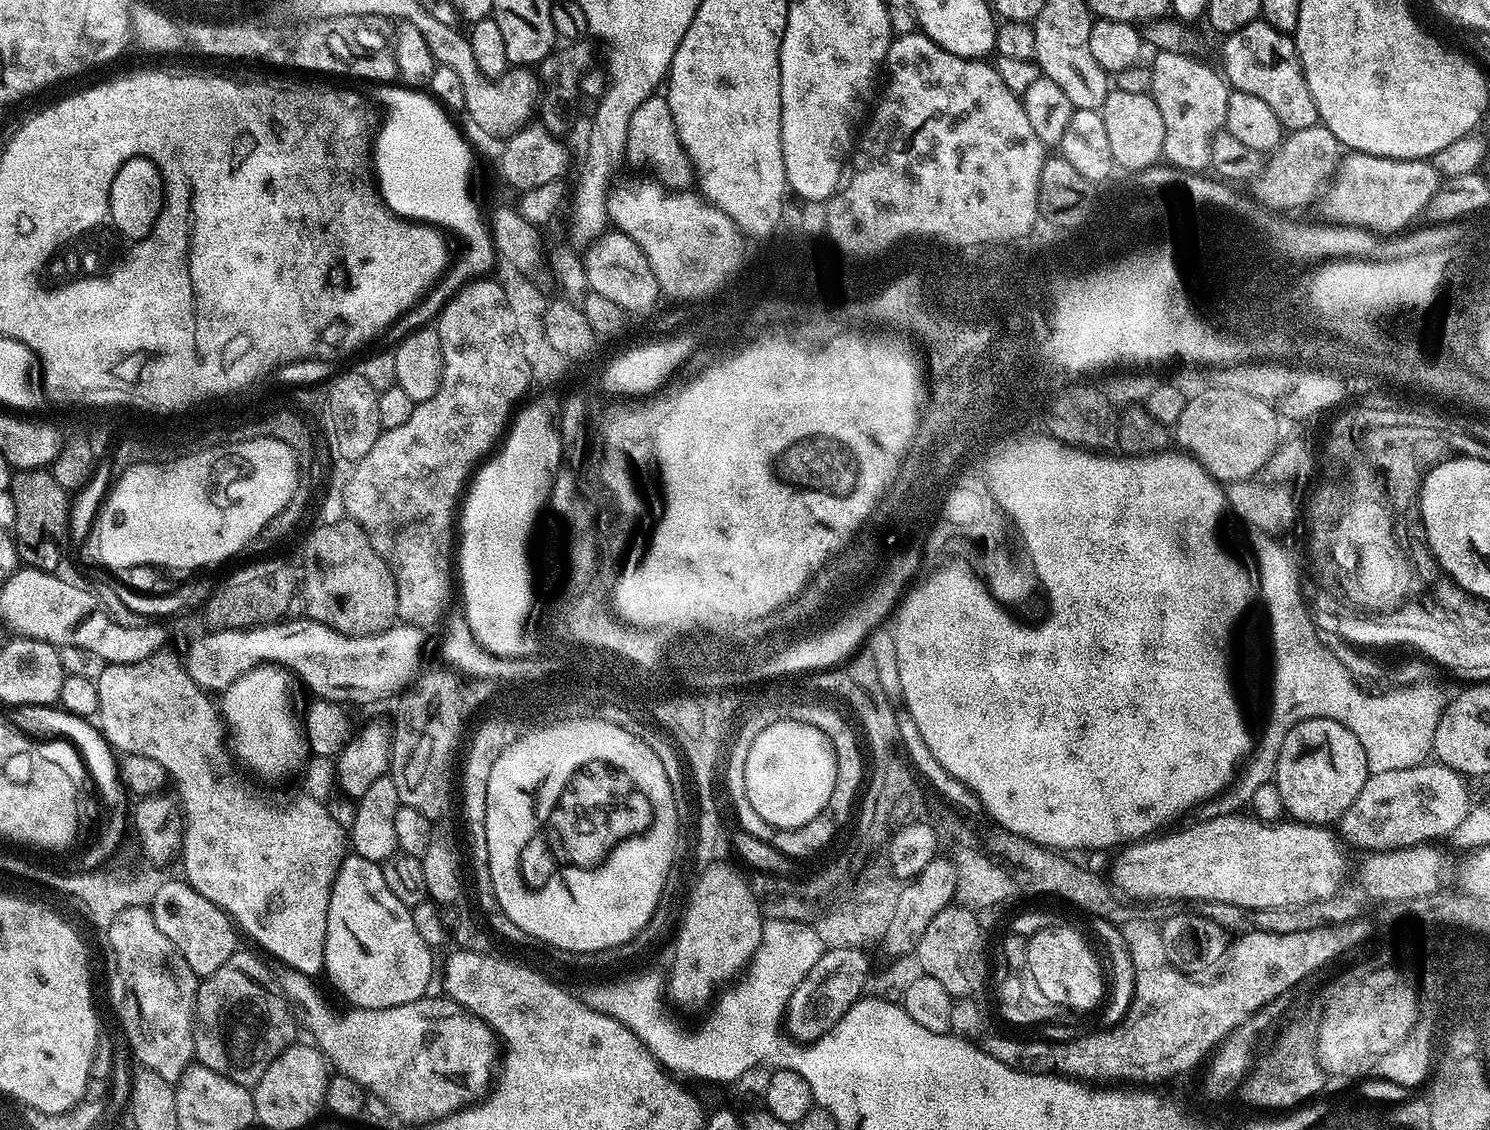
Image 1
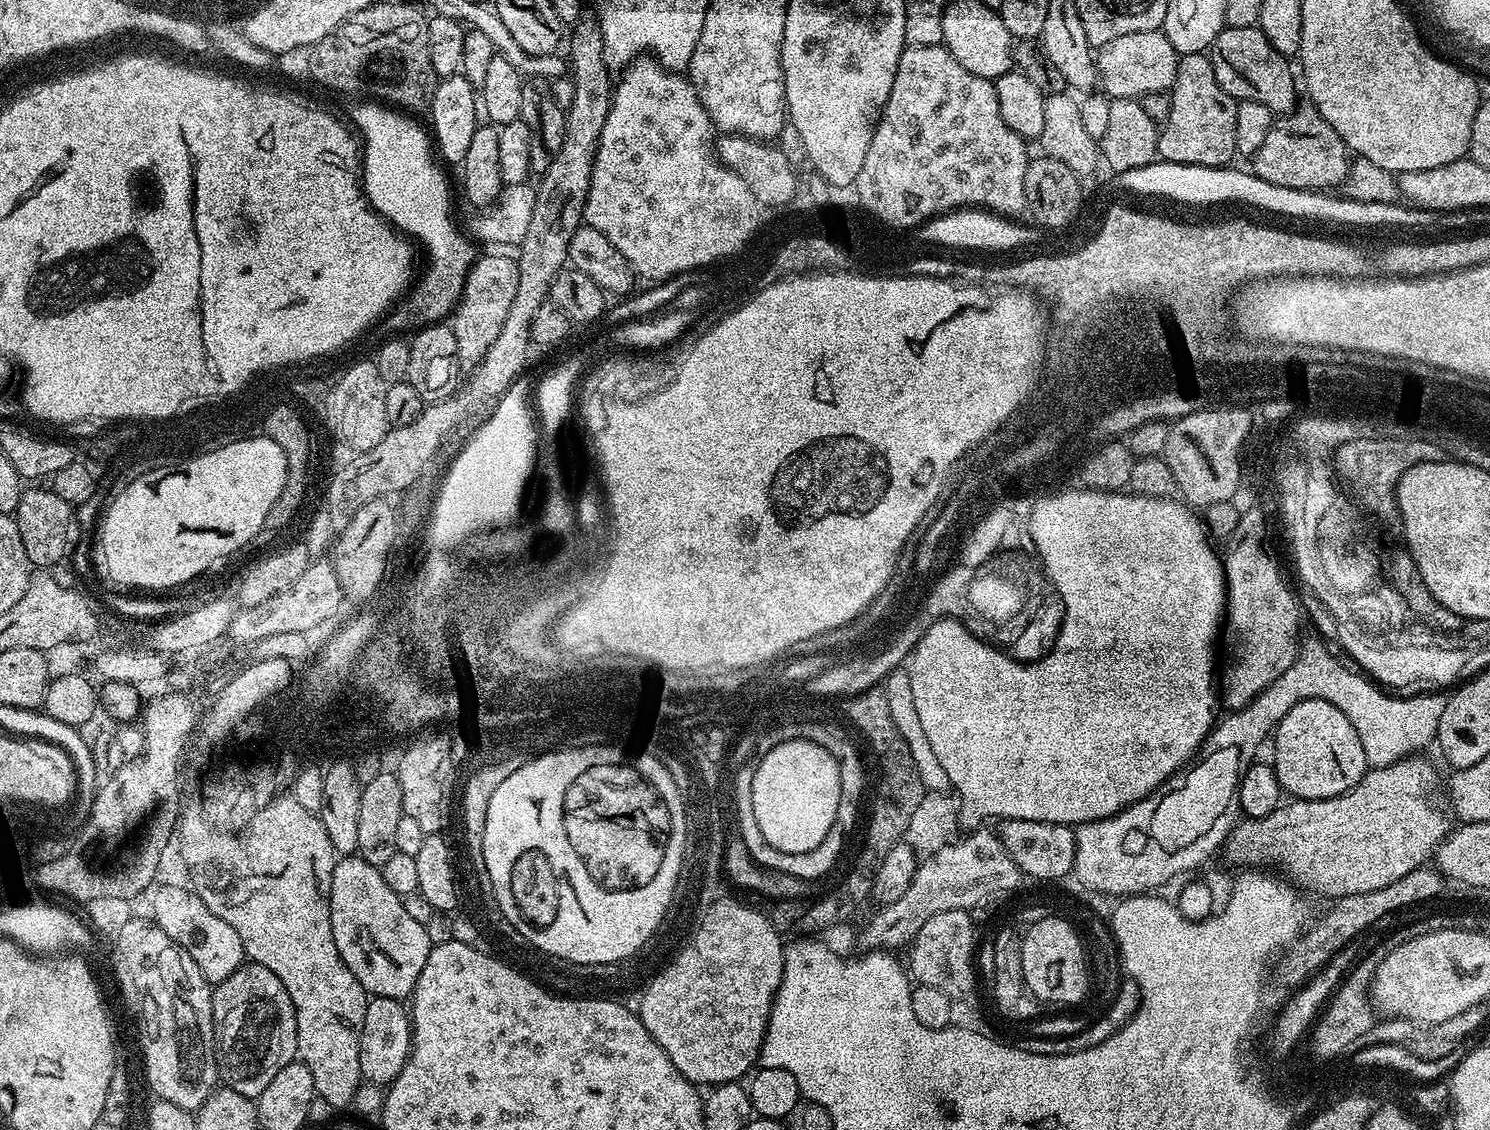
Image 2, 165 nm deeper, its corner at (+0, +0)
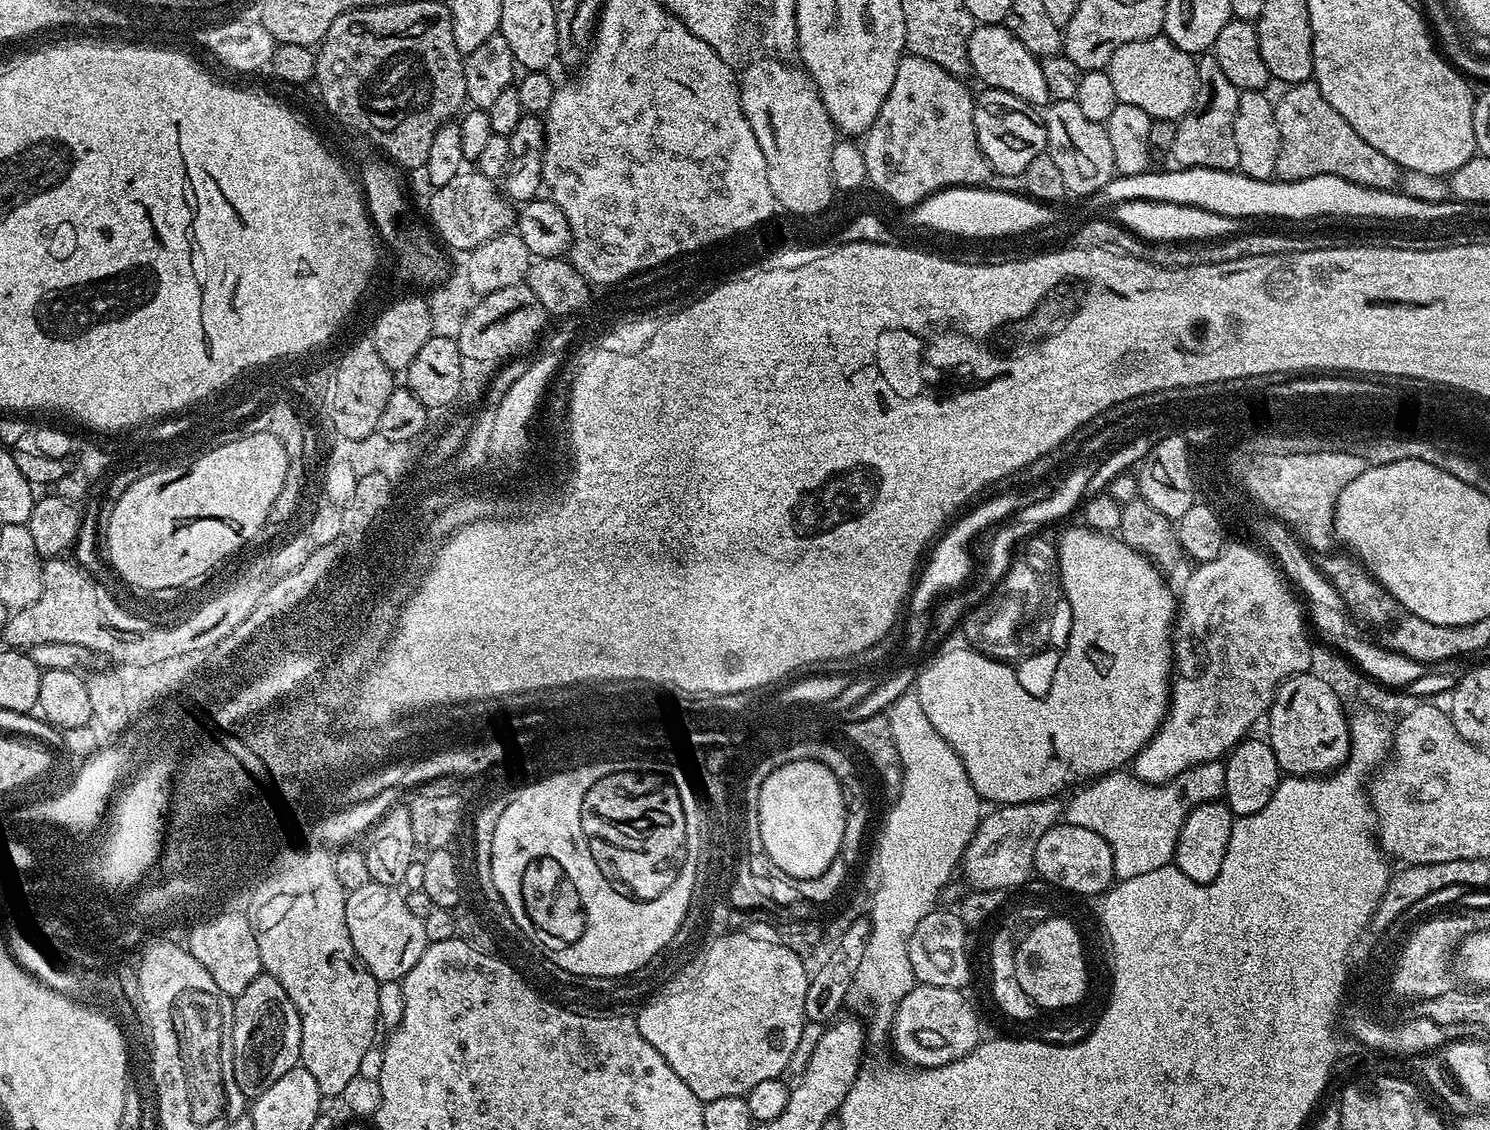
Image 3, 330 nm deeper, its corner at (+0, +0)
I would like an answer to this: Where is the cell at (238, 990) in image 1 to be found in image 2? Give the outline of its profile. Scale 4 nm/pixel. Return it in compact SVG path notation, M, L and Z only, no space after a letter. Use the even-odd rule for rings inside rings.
M251 962L241 964L230 978L215 985L211 994L212 1042L219 1079L238 1094L259 1098L278 1070L297 1059L294 1002L290 1002L286 986L278 982L278 974Z

